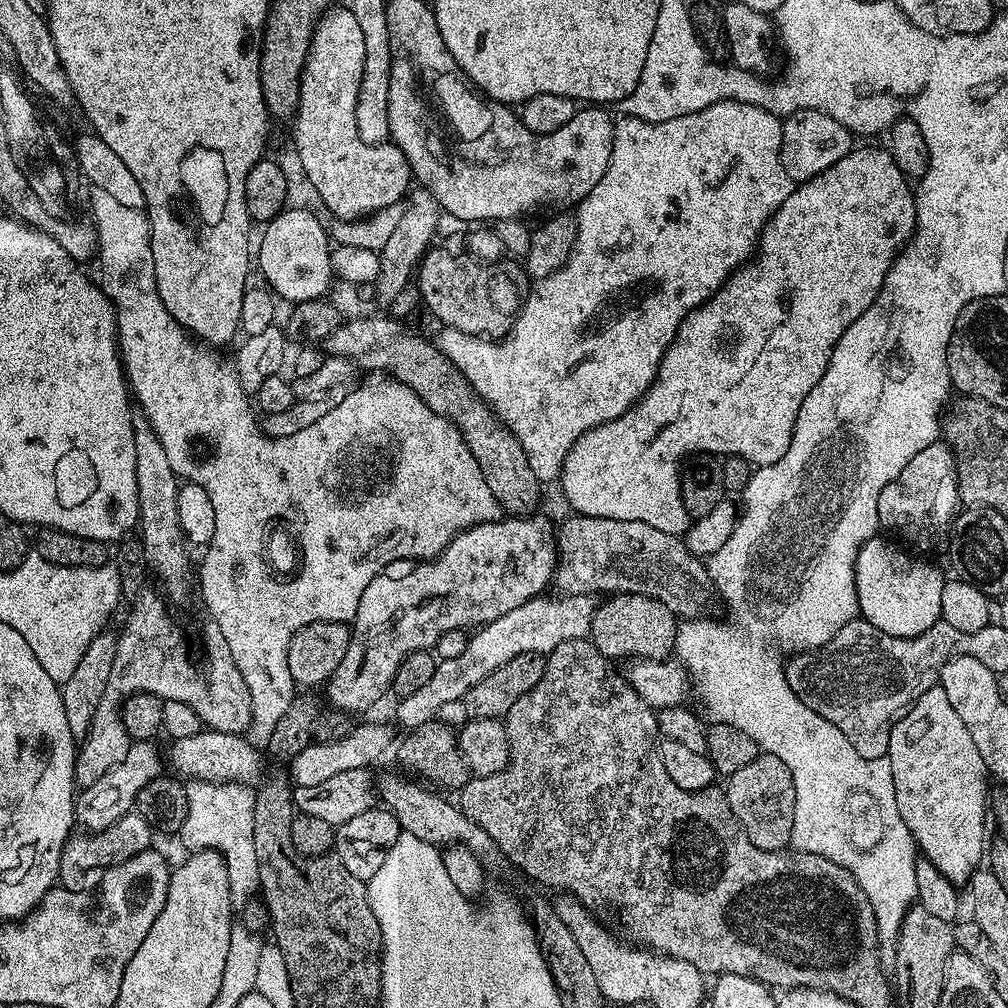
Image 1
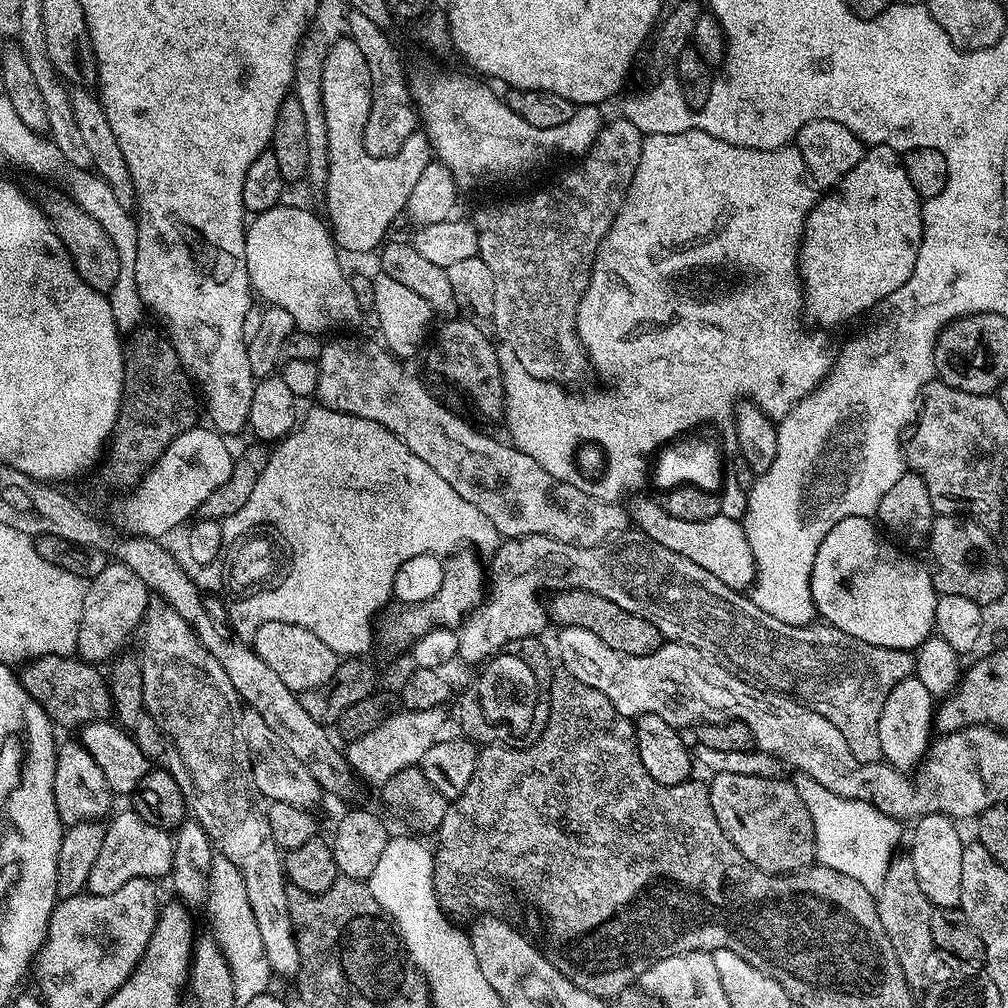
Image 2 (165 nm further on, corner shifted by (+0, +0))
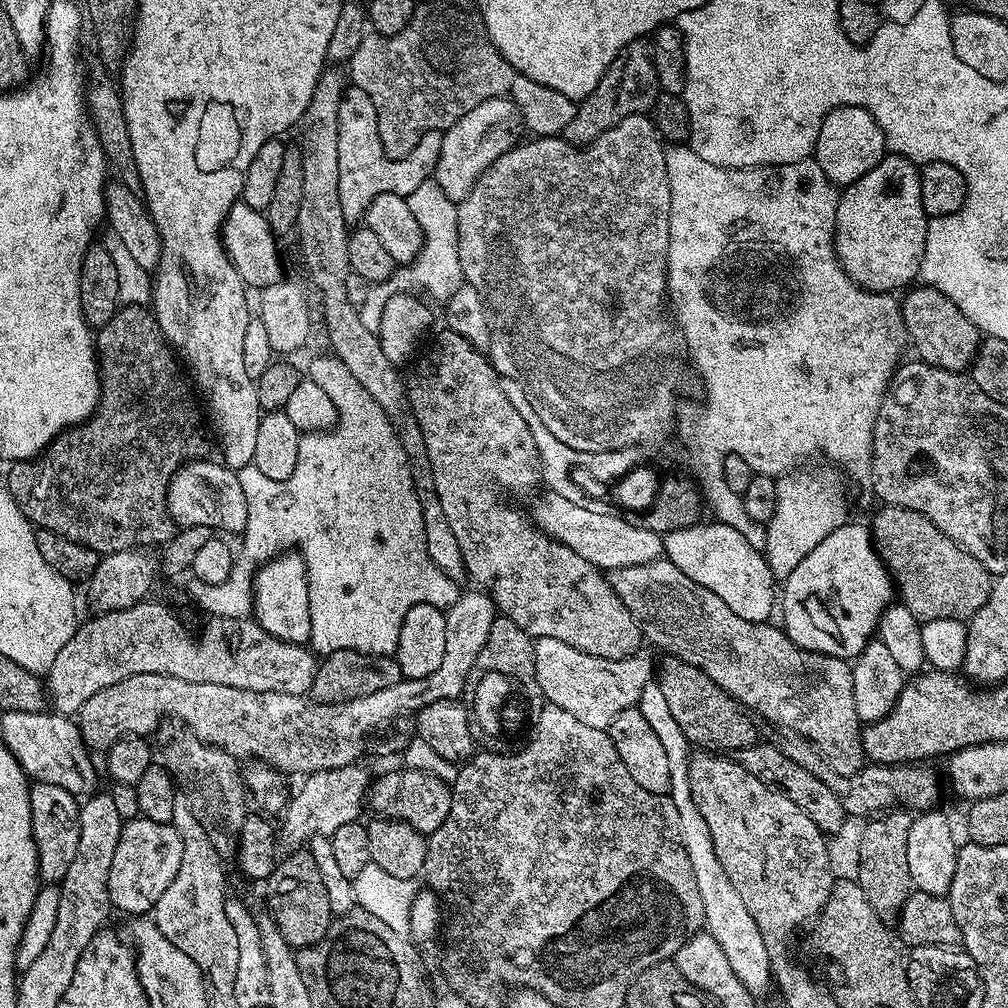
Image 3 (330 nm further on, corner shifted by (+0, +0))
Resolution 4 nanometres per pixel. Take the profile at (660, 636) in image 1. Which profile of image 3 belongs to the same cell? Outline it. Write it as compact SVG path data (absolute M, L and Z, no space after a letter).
M443 330L436 337L431 337L432 345L428 348L428 353L424 357L419 357L420 365L416 368L416 373L406 380L406 395L408 398L408 406L412 417L416 420L416 425L422 430L422 438L426 438L426 450L430 458L430 466L432 467L432 477L434 478L434 486L438 494L438 502L442 506L442 514L446 514L446 522L450 526L450 530L454 530L454 538L458 538L458 546L460 553L464 559L463 571L472 575L473 585L479 586L483 591L487 592L496 602L497 609L507 619L514 621L516 627L521 628L530 638L558 638L558 642L566 642L566 646L572 646L574 650L580 650L586 654L594 654L598 658L610 658L611 660L624 660L627 656L635 656L641 651L642 633L638 622L630 614L630 610L626 610L626 606L622 606L622 598L618 598L618 594L614 594L611 581L605 576L601 569L596 568L590 562L576 554L574 550L570 550L570 546L566 546L561 540L551 540L549 536L545 536L535 524L532 523L527 511L519 512L516 508L504 504L504 496L500 493L500 488L513 488L516 492L524 492L527 488L532 488L542 480L542 469L540 467L540 455L538 454L538 446L534 442L534 434L530 430L530 426L526 422L526 418L522 414L518 414L518 410L514 406L514 402L510 402L510 398L506 394L502 377L499 372L492 366L492 361L481 349L473 346L466 338L462 338L462 334L451 330Z

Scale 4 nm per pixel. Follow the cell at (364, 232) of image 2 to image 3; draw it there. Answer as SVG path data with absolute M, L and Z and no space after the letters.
M361 88L347 89L338 106L338 199L342 201L342 214L349 222L365 215L374 198L380 194L396 194L407 198L435 173L438 154L442 154L443 132L428 132L422 141L424 160L409 158L392 160L384 153L382 138L378 138L378 118L374 102Z

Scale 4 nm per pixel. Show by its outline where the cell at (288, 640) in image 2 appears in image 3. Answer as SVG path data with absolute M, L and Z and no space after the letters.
M141 602L134 605L133 608L123 608L121 612L106 612L93 615L91 617L93 620L88 620L85 624L83 621L83 623L77 627L76 633L70 638L70 642L66 642L66 646L62 646L62 650L58 650L58 658L54 658L54 662L48 667L46 673L46 696L50 701L51 707L55 709L57 713L79 713L82 705L90 698L94 698L94 694L98 694L98 690L106 690L106 686L114 686L118 682L122 682L122 678L130 678L134 674L170 674L174 678L183 678L185 682L214 682L218 686L234 686L238 690L254 690L255 692L294 694L295 696L311 693L318 660L305 645L291 644L285 640L274 638L269 632L264 630L255 619L241 618L239 620L232 620L229 616L212 616L208 618L208 621L204 624L204 629L200 632L200 637L191 636L191 634L188 633L187 626L184 625L166 605L148 603L149 602Z

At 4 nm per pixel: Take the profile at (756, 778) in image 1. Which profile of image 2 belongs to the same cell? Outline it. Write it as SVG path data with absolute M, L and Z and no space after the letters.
M715 773L708 784L710 806L714 810L714 818L722 826L722 830L730 838L736 849L756 868L773 874L799 872L807 868L817 859L814 824L810 818L810 810L802 802L795 783L791 779L777 778L767 780L764 776L750 774Z

